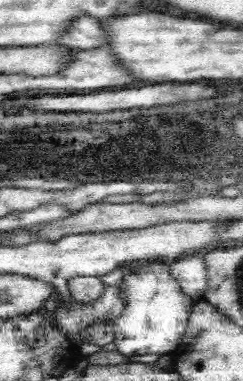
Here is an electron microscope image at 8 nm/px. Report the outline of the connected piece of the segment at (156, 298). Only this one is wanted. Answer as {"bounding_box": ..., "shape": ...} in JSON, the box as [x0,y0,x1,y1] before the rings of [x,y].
{"bounding_box":[112,260,195,357],"shape":[[[158,260],[150,262],[146,270],[138,267],[139,265],[133,265],[124,268],[124,276],[118,284],[124,289],[126,309],[116,323],[112,323],[116,351],[128,357],[146,354],[174,355],[184,338],[188,318],[195,303],[182,294],[180,285],[171,275],[168,263]]]}

